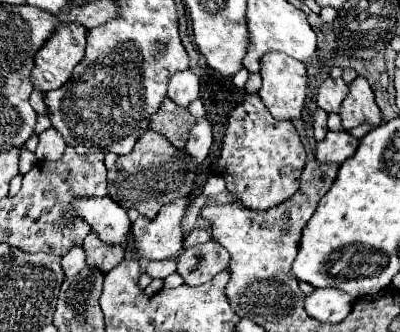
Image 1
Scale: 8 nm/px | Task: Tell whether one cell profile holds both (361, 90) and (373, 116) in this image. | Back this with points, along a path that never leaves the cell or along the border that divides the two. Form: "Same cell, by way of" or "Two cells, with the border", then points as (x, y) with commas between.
Same cell, by way of (367, 104)

